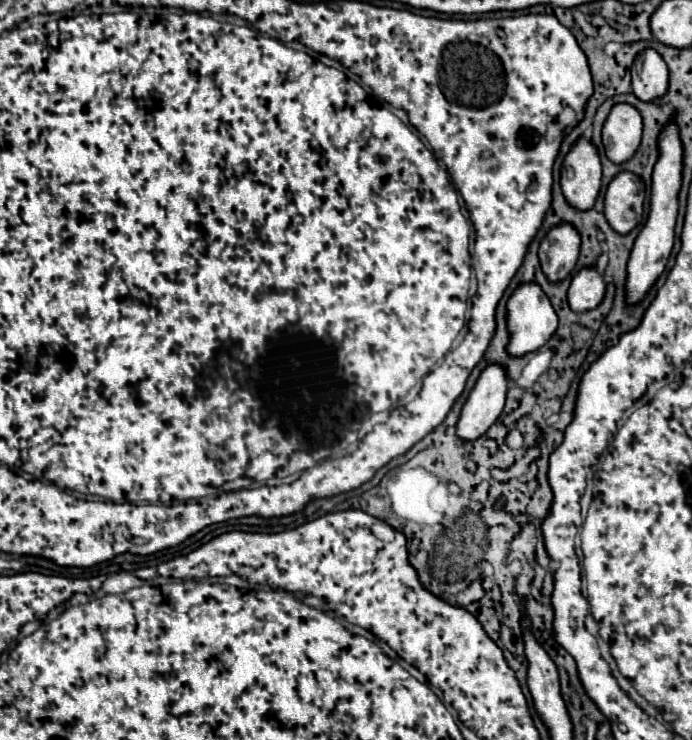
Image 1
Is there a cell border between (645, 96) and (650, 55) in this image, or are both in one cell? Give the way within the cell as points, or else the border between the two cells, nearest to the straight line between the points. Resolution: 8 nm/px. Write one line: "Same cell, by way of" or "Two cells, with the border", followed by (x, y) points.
Same cell, by way of (649, 94)

